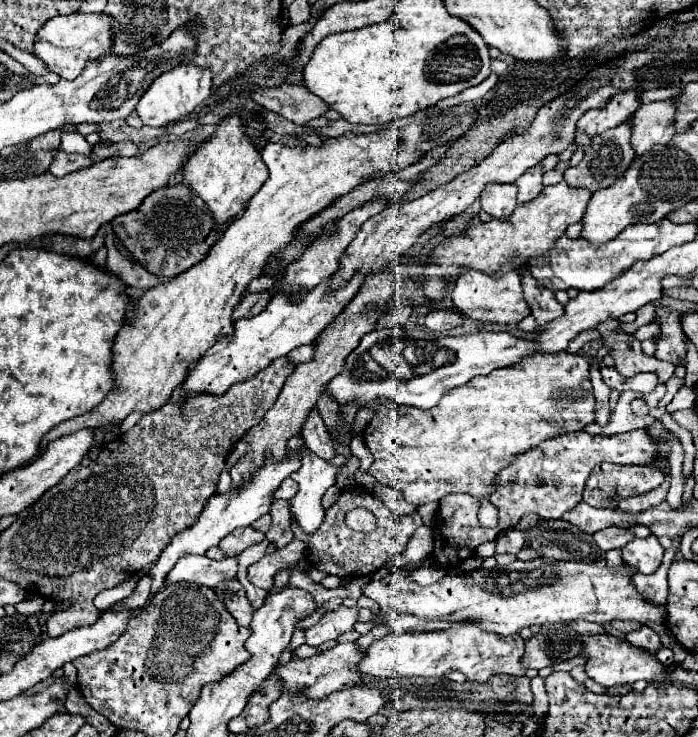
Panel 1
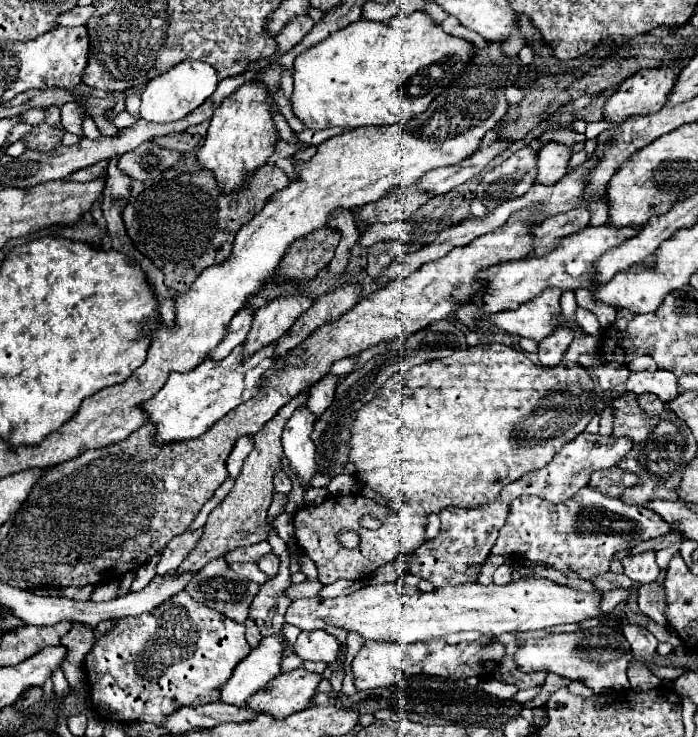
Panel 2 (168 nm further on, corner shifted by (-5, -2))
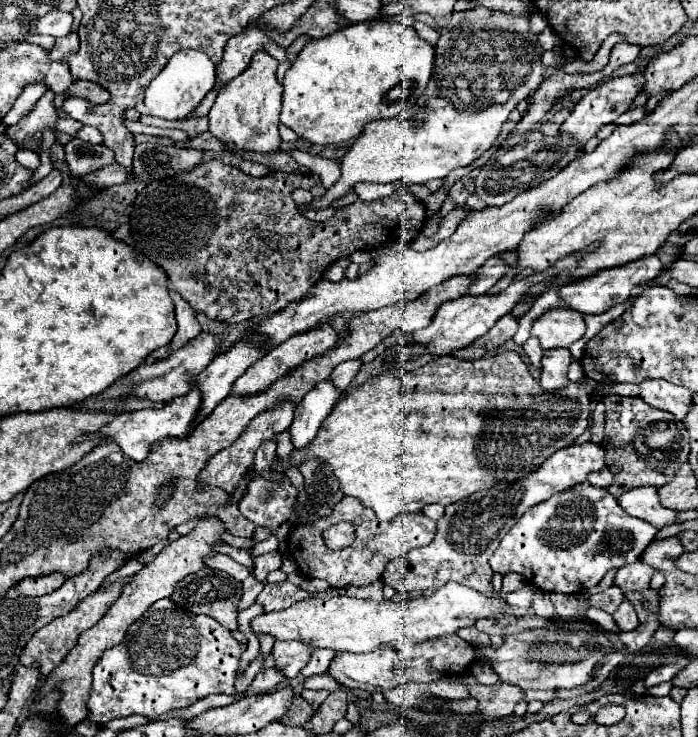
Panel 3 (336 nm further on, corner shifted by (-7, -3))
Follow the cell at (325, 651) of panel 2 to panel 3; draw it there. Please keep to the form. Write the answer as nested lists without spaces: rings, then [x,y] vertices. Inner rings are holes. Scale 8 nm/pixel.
[[[294,640],[294,642],[276,642],[274,644],[274,658],[276,658],[276,666],[282,668],[284,676],[296,678],[300,674],[300,670],[310,662],[310,656],[314,652],[314,646],[308,646],[302,640]]]

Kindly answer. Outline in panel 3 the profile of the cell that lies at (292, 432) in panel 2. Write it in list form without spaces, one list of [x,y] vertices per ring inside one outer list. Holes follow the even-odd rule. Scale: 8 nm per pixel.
[[[324,380],[314,386],[312,392],[304,396],[304,400],[294,410],[292,426],[288,428],[292,444],[296,450],[310,444],[324,422],[324,418],[330,414],[330,408],[338,400],[340,392],[330,384],[330,380]]]

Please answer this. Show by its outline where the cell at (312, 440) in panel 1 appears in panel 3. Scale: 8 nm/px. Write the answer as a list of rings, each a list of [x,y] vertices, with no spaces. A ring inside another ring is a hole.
[[[350,360],[340,364],[332,374],[330,374],[330,382],[336,384],[336,388],[342,392],[348,388],[348,384],[352,382],[352,378],[356,376],[356,372],[360,370],[360,360]]]

